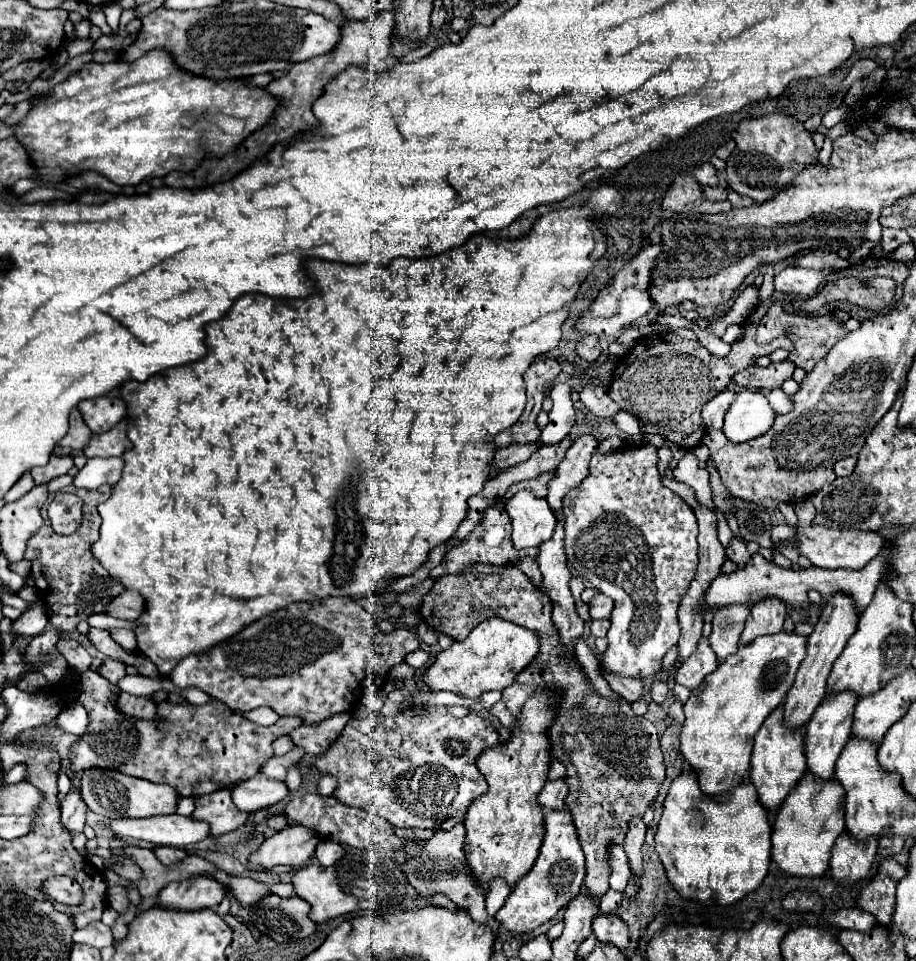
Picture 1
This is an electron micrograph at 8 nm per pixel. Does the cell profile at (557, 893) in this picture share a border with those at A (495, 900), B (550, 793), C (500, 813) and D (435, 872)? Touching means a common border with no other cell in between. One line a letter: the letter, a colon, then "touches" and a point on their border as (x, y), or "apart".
A: touches (504, 902)
B: touches (554, 811)
C: touches (537, 853)
D: touches (498, 922)

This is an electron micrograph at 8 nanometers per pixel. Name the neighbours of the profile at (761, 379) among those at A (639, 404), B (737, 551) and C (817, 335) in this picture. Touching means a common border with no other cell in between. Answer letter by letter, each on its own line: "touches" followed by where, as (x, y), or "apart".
A: touches (741, 370)
B: apart
C: touches (792, 362)

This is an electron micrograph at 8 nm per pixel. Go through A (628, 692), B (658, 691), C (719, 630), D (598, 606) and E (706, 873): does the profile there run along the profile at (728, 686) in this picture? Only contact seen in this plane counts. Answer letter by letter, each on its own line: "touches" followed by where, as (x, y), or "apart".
A: apart
B: apart
C: touches (730, 654)
D: apart
E: touches (708, 794)

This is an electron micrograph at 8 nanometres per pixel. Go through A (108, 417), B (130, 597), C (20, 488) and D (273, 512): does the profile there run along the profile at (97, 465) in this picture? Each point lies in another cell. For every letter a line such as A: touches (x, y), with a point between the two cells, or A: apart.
A: apart
B: apart
C: apart
D: touches (121, 472)

